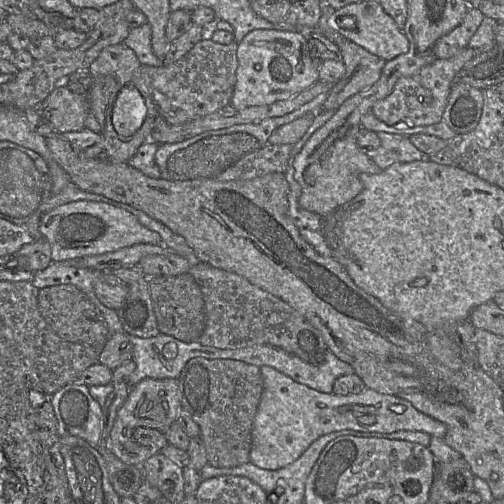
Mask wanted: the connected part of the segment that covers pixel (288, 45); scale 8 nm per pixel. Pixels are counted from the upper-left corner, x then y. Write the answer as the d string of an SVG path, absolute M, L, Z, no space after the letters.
M257 29L239 42L238 68L230 105L262 106L288 99L319 81L320 59L310 56L305 37L295 31Z

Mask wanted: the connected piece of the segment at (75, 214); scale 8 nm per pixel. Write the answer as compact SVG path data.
M89 200L69 202L44 213L40 231L51 245L53 262L102 255L139 244L162 244L160 235L143 226L133 214L108 203Z

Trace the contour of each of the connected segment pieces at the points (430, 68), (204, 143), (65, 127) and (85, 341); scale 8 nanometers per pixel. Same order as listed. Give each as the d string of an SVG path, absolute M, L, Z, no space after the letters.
M467 47L451 58L436 59L413 76L400 78L391 94L373 105L371 113L385 124L397 128L429 126L441 122L454 78L469 61L480 53L483 52L476 52Z
M206 132L177 143L159 145L155 154L162 178L172 181L215 178L245 155L261 146L254 136L242 132L210 136Z
M68 86L55 87L46 99L48 119L59 133L82 130L90 114L88 96L72 92Z
M62 284L39 289L37 301L42 317L61 339L101 349L109 338L105 319L77 287Z

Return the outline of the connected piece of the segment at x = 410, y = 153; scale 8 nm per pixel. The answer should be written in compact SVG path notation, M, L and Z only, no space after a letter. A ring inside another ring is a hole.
M377 132L377 135L381 141L379 148L367 154L382 171L394 163L421 161L427 157L407 136L386 132Z

